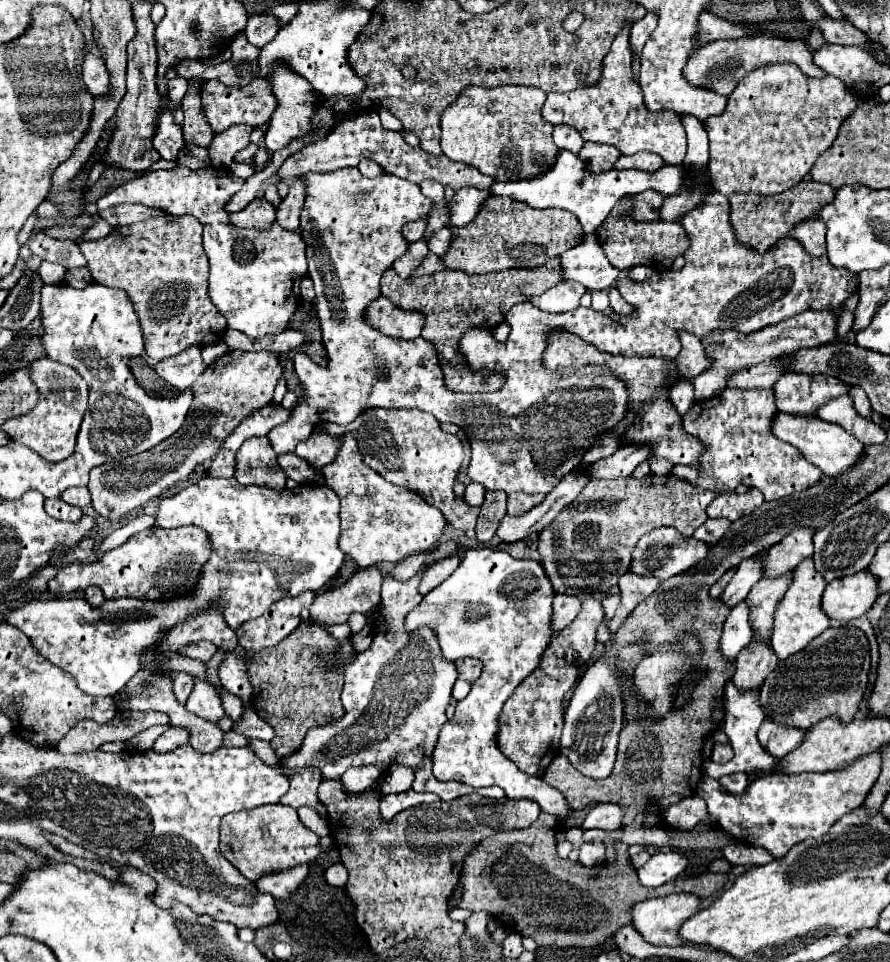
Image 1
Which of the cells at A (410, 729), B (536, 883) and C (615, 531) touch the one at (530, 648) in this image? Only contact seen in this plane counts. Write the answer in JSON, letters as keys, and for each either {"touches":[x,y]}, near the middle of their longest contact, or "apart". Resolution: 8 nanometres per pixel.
{"A":{"touches":[429,628]},"B":{"touches":[551,814]},"C":{"touches":[547,577]}}

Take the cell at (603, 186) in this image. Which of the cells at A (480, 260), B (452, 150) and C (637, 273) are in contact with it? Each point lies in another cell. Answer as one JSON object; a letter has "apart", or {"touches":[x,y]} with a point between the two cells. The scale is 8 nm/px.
{"A":{"touches":[543,208]},"B":{"touches":[530,177]},"C":"apart"}

